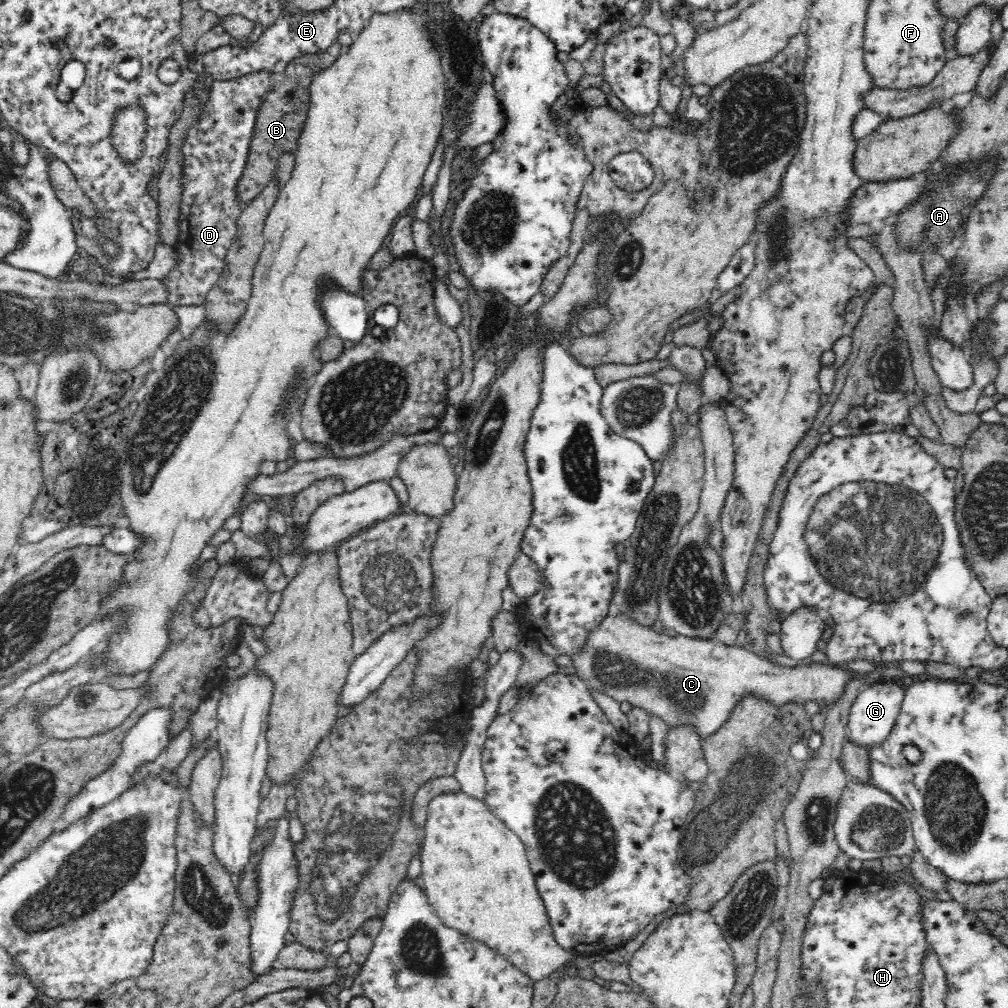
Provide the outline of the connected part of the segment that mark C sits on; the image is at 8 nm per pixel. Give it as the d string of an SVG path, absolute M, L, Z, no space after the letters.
M614 610L606 613L596 625L590 627L584 644L578 647L571 657L574 672L586 681L592 690L606 694L620 705L628 702L633 708L644 710L648 716L661 718L671 728L688 726L702 741L724 726L740 698L748 691L770 700L777 706L788 702L803 702L805 705L809 701L829 705L840 698L843 684L856 674L831 664L824 666L816 662L800 664L796 669L772 665L748 648L726 646L718 641L689 638L680 634L668 636L661 632L658 625L640 623L628 614Z

